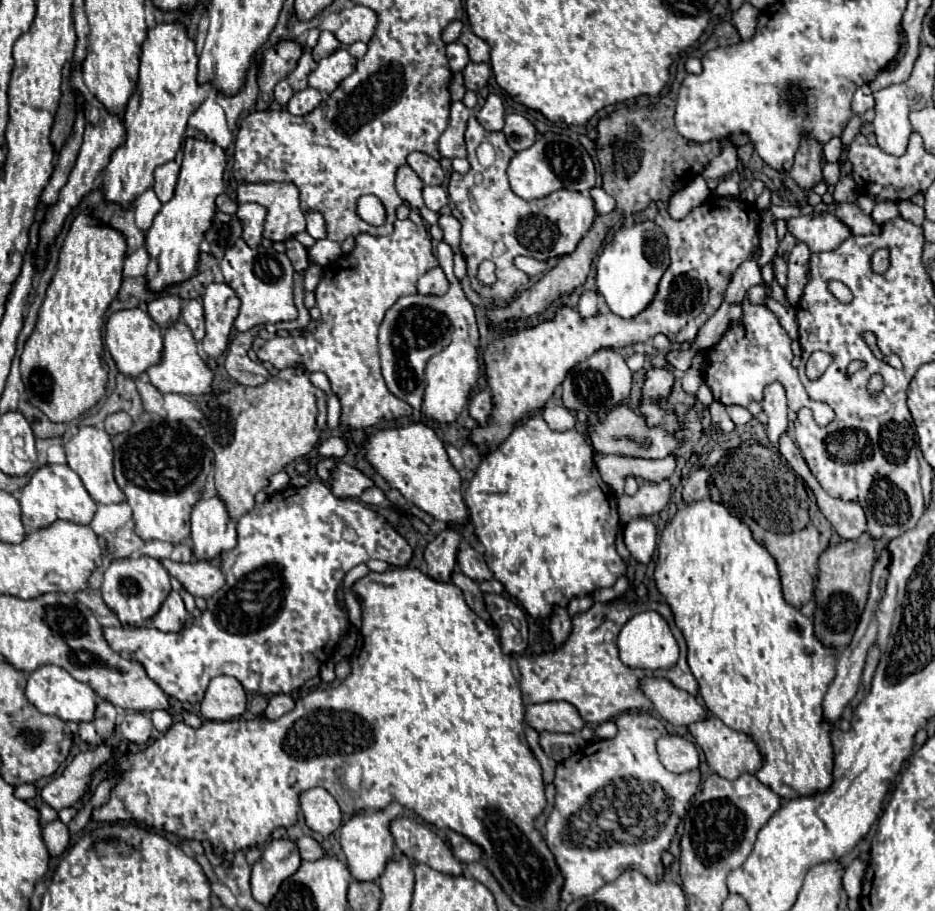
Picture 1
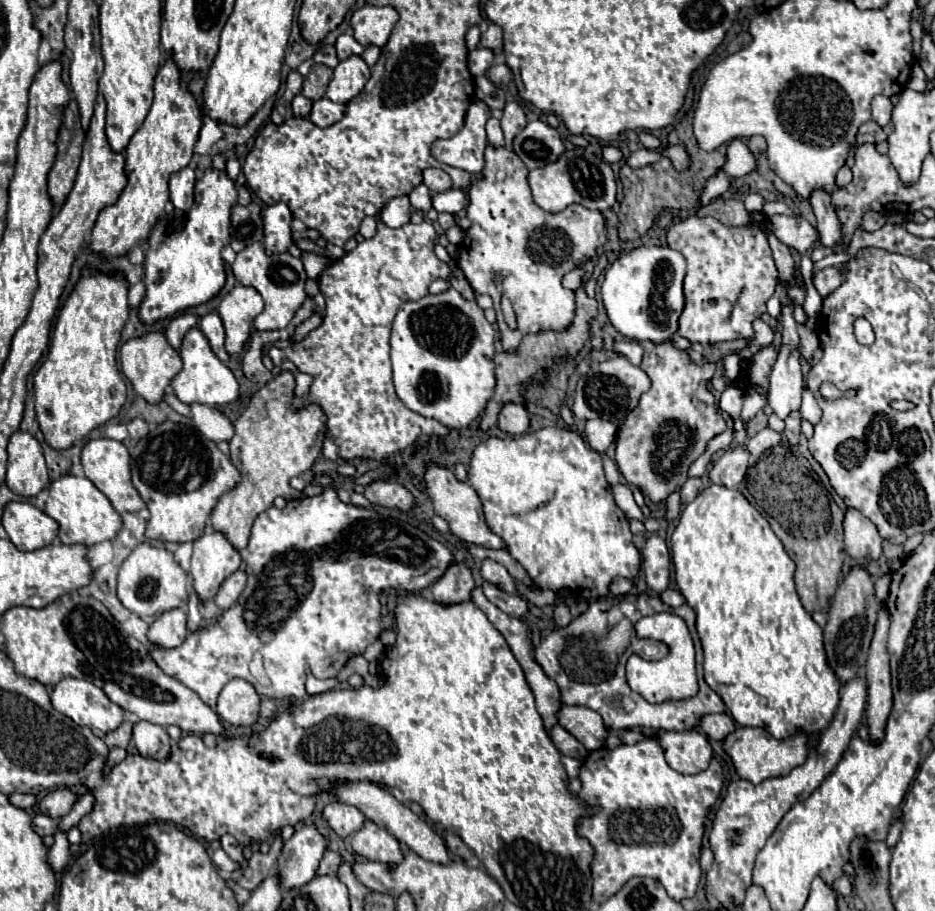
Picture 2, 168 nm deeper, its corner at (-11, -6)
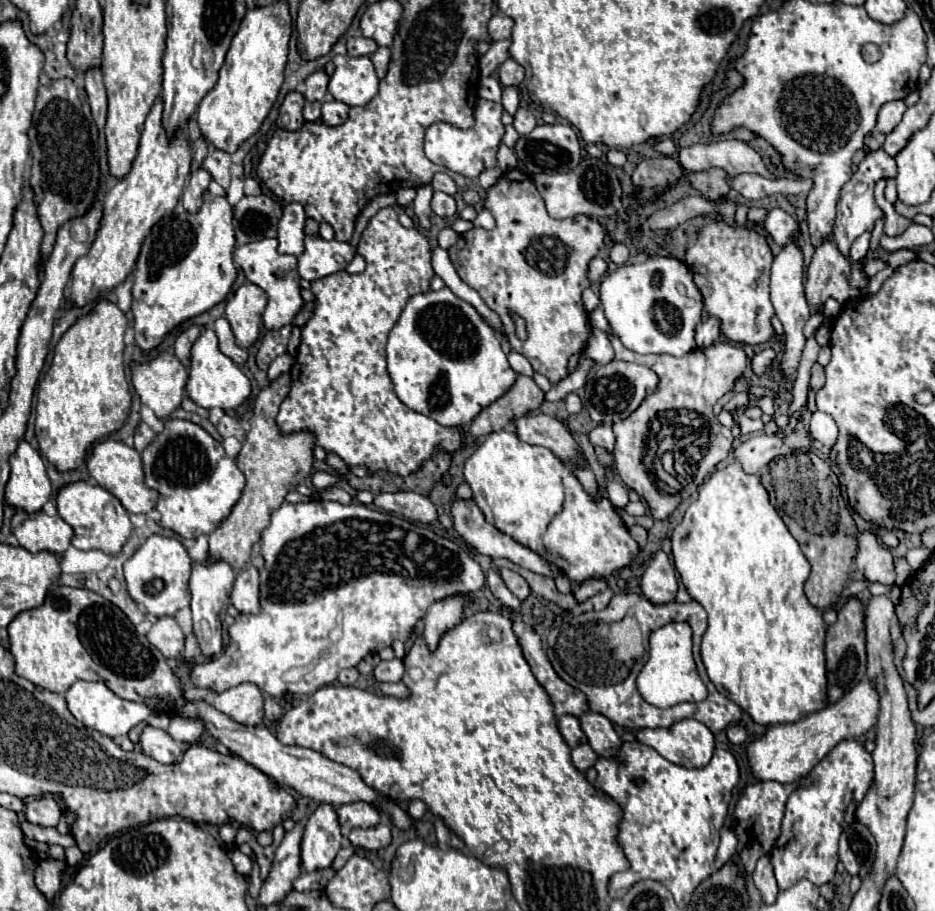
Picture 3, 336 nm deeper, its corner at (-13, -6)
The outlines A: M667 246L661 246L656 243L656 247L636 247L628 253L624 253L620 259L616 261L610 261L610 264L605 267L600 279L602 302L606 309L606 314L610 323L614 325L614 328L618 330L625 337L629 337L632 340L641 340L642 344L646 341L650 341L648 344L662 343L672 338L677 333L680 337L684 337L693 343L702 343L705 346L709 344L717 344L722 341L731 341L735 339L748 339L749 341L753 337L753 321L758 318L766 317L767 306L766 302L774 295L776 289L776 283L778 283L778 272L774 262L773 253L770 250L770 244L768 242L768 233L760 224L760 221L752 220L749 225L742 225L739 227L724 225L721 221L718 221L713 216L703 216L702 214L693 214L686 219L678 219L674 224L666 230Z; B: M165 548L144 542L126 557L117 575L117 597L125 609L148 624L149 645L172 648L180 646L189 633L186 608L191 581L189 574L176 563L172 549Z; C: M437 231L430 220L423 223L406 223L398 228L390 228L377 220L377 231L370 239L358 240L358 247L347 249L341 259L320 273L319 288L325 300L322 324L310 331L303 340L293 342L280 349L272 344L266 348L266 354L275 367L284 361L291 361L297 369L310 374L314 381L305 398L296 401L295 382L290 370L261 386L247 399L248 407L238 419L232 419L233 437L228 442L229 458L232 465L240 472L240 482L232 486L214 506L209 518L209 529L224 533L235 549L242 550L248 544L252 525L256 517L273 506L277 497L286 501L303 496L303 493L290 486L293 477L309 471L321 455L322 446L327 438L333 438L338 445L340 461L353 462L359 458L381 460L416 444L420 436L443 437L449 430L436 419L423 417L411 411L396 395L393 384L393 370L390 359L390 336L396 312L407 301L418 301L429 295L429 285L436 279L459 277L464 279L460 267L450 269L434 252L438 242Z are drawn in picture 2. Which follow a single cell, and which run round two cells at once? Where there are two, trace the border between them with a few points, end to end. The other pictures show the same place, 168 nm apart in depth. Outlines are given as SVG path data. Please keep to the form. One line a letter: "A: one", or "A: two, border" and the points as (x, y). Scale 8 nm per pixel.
A: two, border (667, 246), (677, 250), (686, 263), (682, 279), (683, 306), (676, 321), (676, 332)
B: two, border (185, 609), (183, 607), (175, 607), (164, 611), (148, 625)
C: two, border (294, 401), (293, 404), (297, 407), (315, 402), (325, 414), (328, 435)

